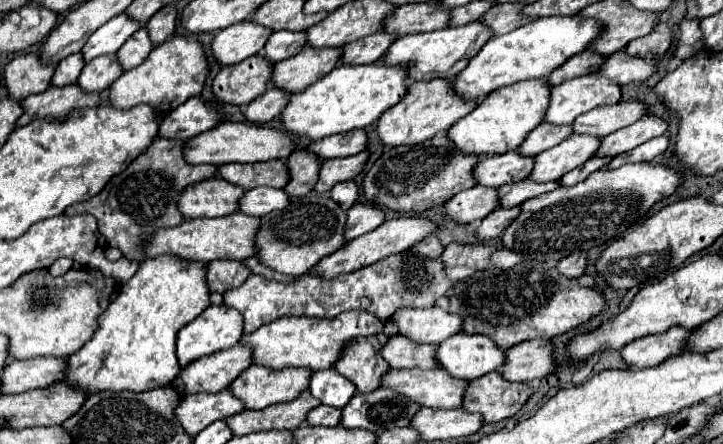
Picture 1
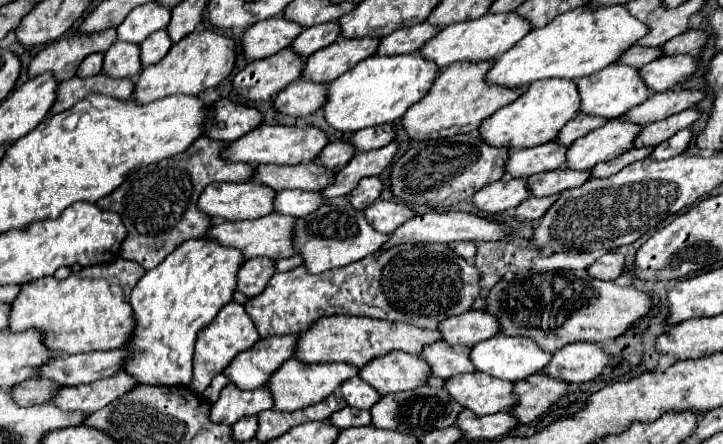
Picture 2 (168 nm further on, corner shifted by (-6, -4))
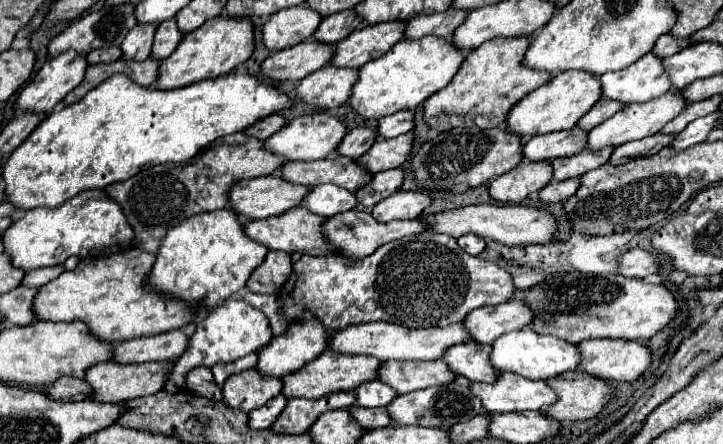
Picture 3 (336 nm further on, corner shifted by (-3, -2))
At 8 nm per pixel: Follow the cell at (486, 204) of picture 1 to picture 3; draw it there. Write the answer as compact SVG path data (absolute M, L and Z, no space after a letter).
M521 162L513 172L501 174L491 182L491 198L511 200L515 204L527 200L533 192L539 192L551 180L549 162Z

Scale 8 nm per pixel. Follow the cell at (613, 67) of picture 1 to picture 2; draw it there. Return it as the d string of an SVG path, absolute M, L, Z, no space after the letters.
M676 54L676 56L660 56L660 60L652 60L646 64L638 74L644 78L648 90L664 92L670 90L674 84L688 78L696 68L696 62L690 54Z

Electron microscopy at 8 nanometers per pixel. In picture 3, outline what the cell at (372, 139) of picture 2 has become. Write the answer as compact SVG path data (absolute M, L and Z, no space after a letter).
M401 110L397 114L385 116L379 120L379 134L385 138L395 138L399 134L405 134L409 130L413 130L415 122L413 122L413 112L411 110Z

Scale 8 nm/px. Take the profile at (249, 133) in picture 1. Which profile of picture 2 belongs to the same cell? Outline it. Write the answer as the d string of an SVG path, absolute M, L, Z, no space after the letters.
M260 124L258 128L250 130L242 138L230 142L222 154L224 160L228 162L246 162L246 164L300 164L300 162L310 162L318 156L320 148L328 144L326 134L318 128L312 126L268 126Z

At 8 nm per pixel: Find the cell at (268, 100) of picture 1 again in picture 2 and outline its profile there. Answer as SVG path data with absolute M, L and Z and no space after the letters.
M294 80L274 100L274 110L286 116L306 116L318 110L326 100L326 84Z

